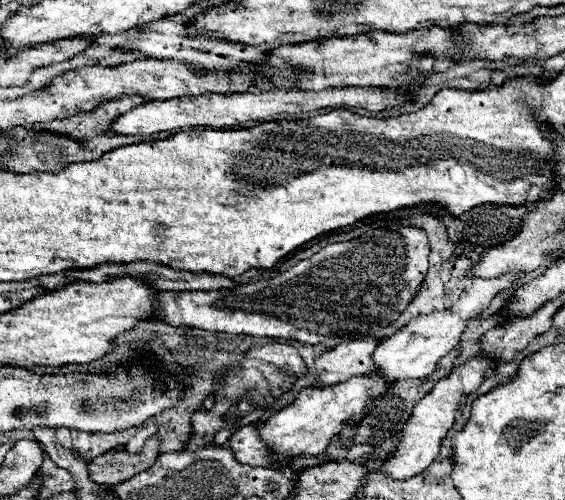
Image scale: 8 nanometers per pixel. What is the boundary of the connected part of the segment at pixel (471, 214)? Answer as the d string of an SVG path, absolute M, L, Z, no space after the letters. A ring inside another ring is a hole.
M475 206L457 218L445 216L443 224L447 228L447 236L455 244L453 254L469 258L475 264L489 248L495 248L511 240L519 232L527 212L529 212L527 206Z

